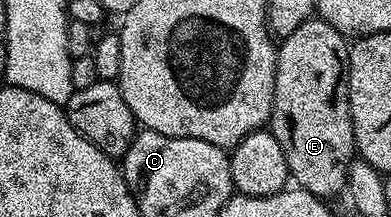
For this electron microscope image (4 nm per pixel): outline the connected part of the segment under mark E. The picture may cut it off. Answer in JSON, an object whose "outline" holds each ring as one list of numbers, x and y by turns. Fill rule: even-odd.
{"outline":[[312,16,308,22,301,24,297,32,289,32,289,36,278,43,275,51,275,83,269,129,277,144,281,144,281,152,285,152,287,173,294,185,324,200,330,199,330,194,344,193,347,173,357,156,347,95,348,53,348,39,318,16]]}

